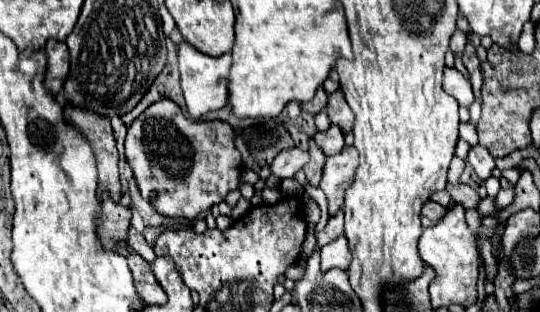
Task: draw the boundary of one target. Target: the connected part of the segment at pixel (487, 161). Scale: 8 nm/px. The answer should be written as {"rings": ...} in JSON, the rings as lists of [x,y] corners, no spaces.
{"rings":[[[474,145],[468,153],[468,163],[474,167],[476,175],[480,179],[488,179],[490,171],[494,169],[494,157],[482,147],[482,145]]]}

